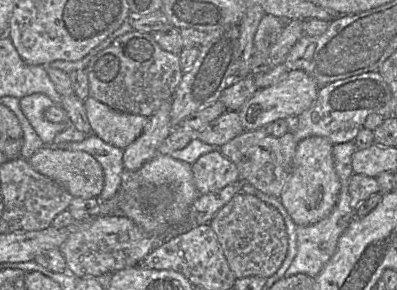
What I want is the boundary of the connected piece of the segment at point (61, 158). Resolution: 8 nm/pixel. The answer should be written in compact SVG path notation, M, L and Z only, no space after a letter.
M43 146L28 162L34 170L59 183L75 198L98 198L103 190L102 166L87 152Z

